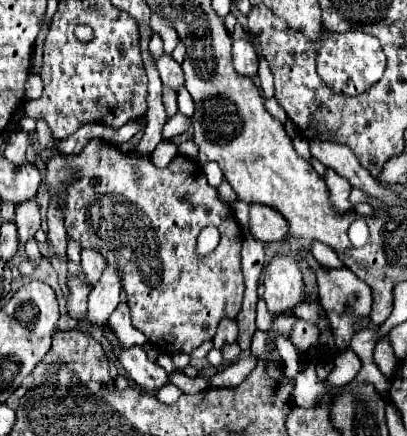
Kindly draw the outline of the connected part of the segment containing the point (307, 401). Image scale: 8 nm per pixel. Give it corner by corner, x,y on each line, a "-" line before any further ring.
310,362
308,370
298,372
296,384
294,384
294,392
292,392
292,402
304,408
312,408
316,402
316,396
320,394
320,390
324,388
324,382
320,382
316,378
316,370
314,364

